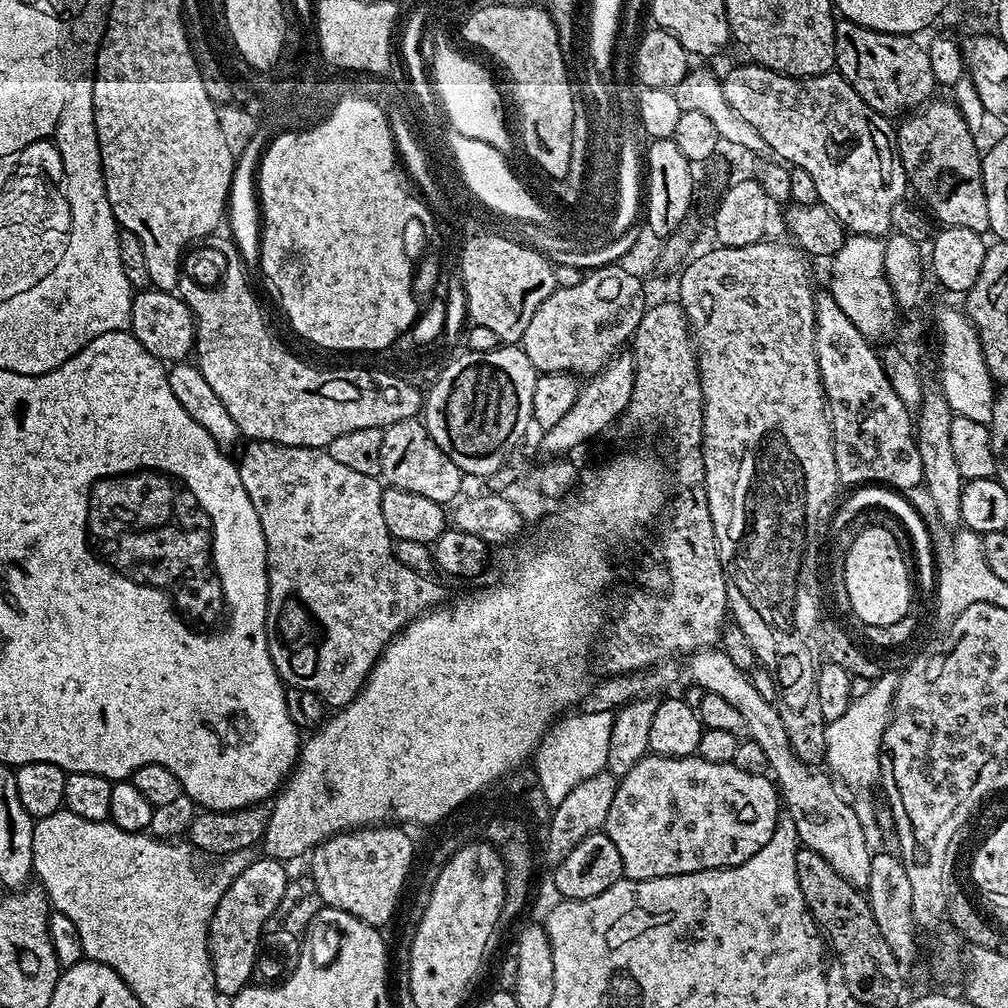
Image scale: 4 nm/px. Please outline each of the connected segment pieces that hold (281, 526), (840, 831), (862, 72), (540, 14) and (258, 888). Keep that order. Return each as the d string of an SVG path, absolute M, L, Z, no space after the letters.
M248 440L243 445L244 453L238 456L238 467L242 486L246 486L246 494L250 494L250 502L254 502L254 514L258 514L258 522L262 522L262 534L268 547L268 649L274 662L276 672L285 685L316 693L329 709L344 708L364 689L365 682L372 668L380 661L384 647L413 620L431 612L433 608L443 605L444 588L432 576L423 576L410 566L402 566L396 557L392 536L386 530L386 521L382 519L382 484L375 476L358 474L342 466L334 458L330 458L327 450L322 448L303 448L302 446L286 446L275 444L269 440Z
M719 647L699 648L687 660L688 672L692 675L691 683L697 688L704 688L706 692L726 698L726 702L730 702L730 706L734 706L734 710L742 714L747 739L762 746L771 779L779 791L783 807L790 818L794 818L801 845L822 854L822 858L826 858L826 862L830 862L834 871L842 874L842 878L846 878L850 886L867 889L874 848L873 845L872 848L868 845L864 824L860 821L859 814L844 801L843 794L832 785L833 777L827 771L819 772L819 767L800 760L798 754L794 754L790 746L790 734L786 734L779 707L763 699L755 690L745 669L734 666L734 662Z
M841 19L836 25L836 41L834 42L834 54L836 55L835 71L845 82L864 99L879 116L885 118L904 118L915 113L933 99L932 91L938 88L934 78L934 70L930 70L930 58L927 47L919 44L919 39L899 32L879 32L873 28L867 28L856 24L852 20Z
M486 6L472 16L467 32L470 37L468 44L493 56L512 79L512 96L520 111L520 132L524 135L524 148L529 158L546 175L564 178L570 170L571 130L577 97L570 64L559 45L558 30L548 9Z
M253 859L252 864L246 866L238 878L234 878L226 894L222 894L210 922L208 952L212 956L212 973L217 993L224 998L231 998L249 987L248 979L254 976L258 968L256 956L258 960L260 936L270 914L274 914L278 902L282 902L282 894L286 894L290 872L280 865L283 863L279 859L263 859Z

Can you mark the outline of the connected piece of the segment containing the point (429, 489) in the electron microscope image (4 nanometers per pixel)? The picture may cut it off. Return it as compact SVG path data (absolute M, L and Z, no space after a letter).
M416 418L394 422L384 429L380 476L385 481L388 479L387 483L391 487L410 490L410 494L422 494L445 506L451 505L461 495L460 487L466 483L464 473L454 466L454 462L450 462L447 454L436 445L423 423Z

